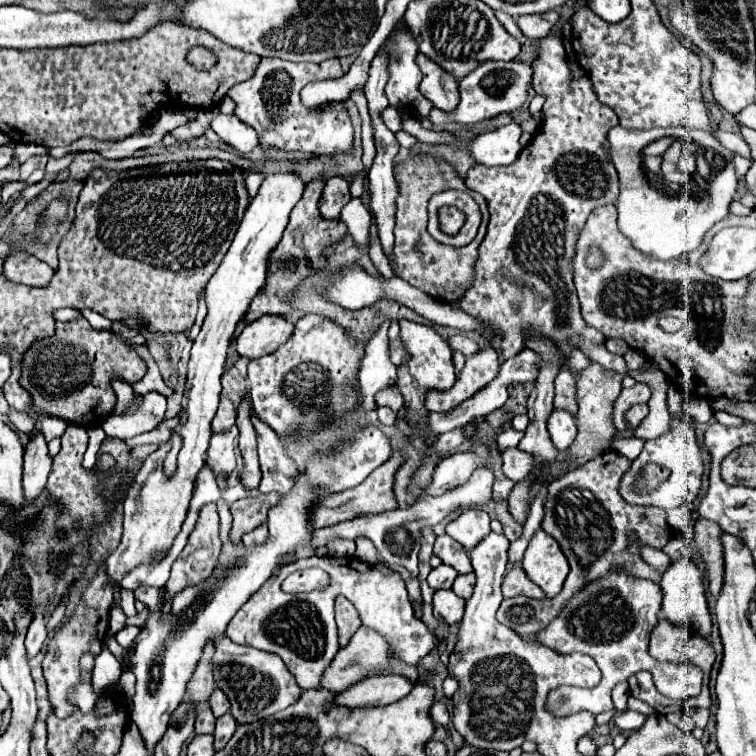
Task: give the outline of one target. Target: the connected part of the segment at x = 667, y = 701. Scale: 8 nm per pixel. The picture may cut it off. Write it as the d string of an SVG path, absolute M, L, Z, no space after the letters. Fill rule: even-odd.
M637 672L629 678L629 686L631 686L631 694L643 702L647 702L651 708L655 708L657 714L669 714L669 712L677 712L681 708L685 708L683 702L675 702L671 698L665 698L663 694L657 692L651 674L649 672Z

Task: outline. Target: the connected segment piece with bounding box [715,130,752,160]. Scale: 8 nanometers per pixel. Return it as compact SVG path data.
M716 130L715 135L717 136L717 139L725 146L727 149L739 152L739 155L749 158L751 158L751 150L749 148L749 145L743 140L743 137L739 133L731 133L731 132L724 132L724 131L718 131Z

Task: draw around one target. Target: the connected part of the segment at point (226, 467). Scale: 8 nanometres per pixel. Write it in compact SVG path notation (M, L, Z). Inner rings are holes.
M233 426L225 432L215 432L211 436L211 444L207 450L207 466L211 466L215 474L231 472L231 468L235 468L235 440L237 440L237 436L239 436L237 426Z

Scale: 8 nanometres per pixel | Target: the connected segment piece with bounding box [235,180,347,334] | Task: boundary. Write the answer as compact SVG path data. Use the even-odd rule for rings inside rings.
M315 180L311 182L305 192L303 192L303 198L297 202L297 206L293 208L291 212L291 218L289 218L289 224L285 228L285 234L283 234L283 240L279 242L279 246L271 252L271 258L269 258L269 272L267 272L267 282L265 282L265 292L263 294L257 294L245 314L245 318L237 324L237 334L239 330L257 320L259 316L263 314L289 314L291 312L291 306L287 304L281 304L281 300L289 298L291 292L295 290L295 286L305 280L315 268L323 266L325 264L325 256L323 256L323 250L325 250L325 244L331 244L331 242L337 242L339 238L343 238L343 234L347 232L345 224L343 222L329 222L329 220L323 220L321 214L319 214L319 208L317 208L317 202L321 198L321 190L323 190L325 182L321 180Z

